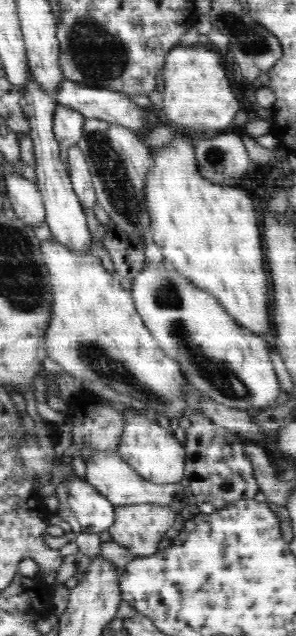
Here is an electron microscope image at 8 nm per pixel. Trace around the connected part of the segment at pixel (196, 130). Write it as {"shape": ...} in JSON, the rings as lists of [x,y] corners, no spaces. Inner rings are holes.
{"shape":[[[210,44],[177,45],[166,55],[163,70],[163,109],[168,124],[179,125],[191,132],[190,138],[223,133],[233,125],[240,105],[227,78],[227,68],[218,49]]]}

